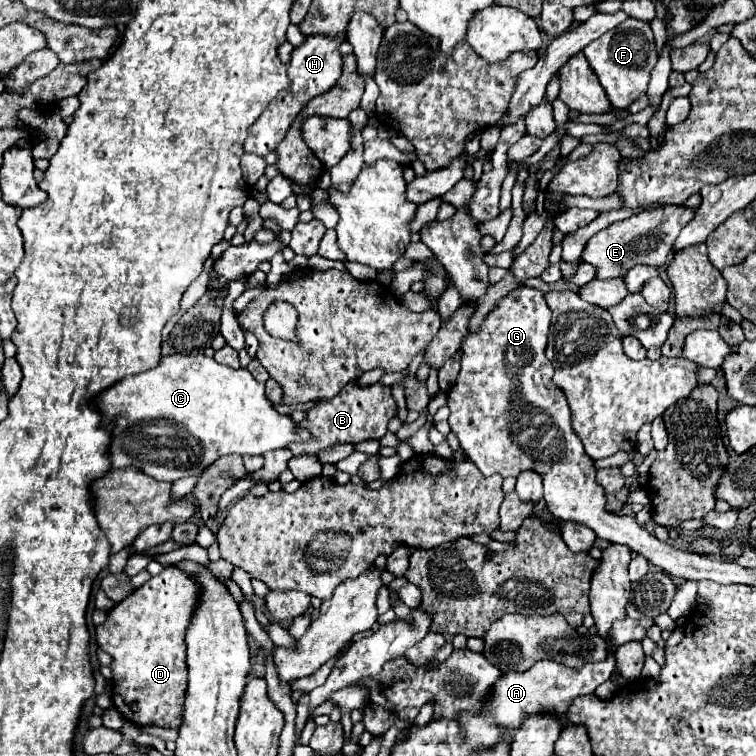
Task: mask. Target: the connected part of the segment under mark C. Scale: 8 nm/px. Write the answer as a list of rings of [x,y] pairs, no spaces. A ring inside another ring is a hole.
[[[172,354],[172,356],[162,356],[156,368],[150,368],[146,372],[140,372],[136,376],[126,376],[124,380],[116,382],[116,386],[106,388],[104,392],[100,392],[100,396],[96,400],[92,400],[92,408],[100,410],[100,414],[104,416],[104,426],[108,426],[110,422],[116,422],[112,428],[112,444],[108,450],[108,458],[112,460],[114,468],[140,468],[140,472],[144,472],[146,476],[152,476],[156,480],[164,480],[164,482],[176,482],[178,478],[184,476],[198,476],[204,468],[208,468],[212,462],[216,462],[220,456],[224,454],[248,454],[248,456],[258,456],[270,450],[278,450],[278,448],[286,448],[292,442],[302,442],[310,438],[308,430],[296,430],[296,422],[290,416],[280,416],[274,406],[268,402],[266,392],[264,392],[264,384],[256,382],[254,376],[246,370],[246,368],[228,368],[218,364],[214,358],[206,358],[204,354],[192,356],[192,354]]]

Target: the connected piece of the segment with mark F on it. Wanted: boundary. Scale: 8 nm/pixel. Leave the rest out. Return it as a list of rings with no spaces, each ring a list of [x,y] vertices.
[[[628,18],[620,26],[608,30],[604,36],[588,44],[582,52],[588,58],[590,68],[596,72],[600,84],[604,86],[604,92],[610,104],[616,108],[628,108],[628,104],[634,98],[646,92],[648,82],[650,82],[650,72],[654,64],[658,62],[654,34],[650,30],[650,24],[636,18]]]

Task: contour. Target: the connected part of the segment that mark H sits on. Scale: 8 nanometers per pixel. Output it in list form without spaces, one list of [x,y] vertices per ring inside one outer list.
[[[308,36],[304,44],[292,50],[292,60],[288,64],[288,80],[290,86],[282,90],[270,106],[260,114],[260,118],[250,126],[248,138],[244,142],[244,150],[266,156],[268,152],[276,150],[276,146],[284,140],[292,120],[302,112],[302,108],[316,96],[328,92],[342,74],[342,54],[338,46],[346,40],[346,36]]]

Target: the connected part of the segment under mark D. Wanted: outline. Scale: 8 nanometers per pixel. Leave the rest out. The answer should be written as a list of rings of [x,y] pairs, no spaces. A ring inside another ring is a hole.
[[[166,566],[158,576],[152,576],[142,588],[134,590],[122,602],[118,602],[104,624],[96,628],[96,644],[100,650],[112,656],[112,702],[126,722],[136,726],[162,726],[180,728],[184,710],[184,692],[188,688],[188,668],[186,668],[186,644],[184,634],[188,620],[198,604],[200,588],[196,578],[178,570],[176,566]]]

